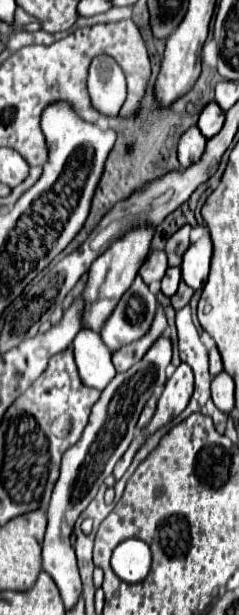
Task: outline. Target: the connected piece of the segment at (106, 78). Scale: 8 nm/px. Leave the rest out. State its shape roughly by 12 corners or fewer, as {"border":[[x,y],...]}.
{"border":[[111,57],[89,67],[95,111],[117,117],[125,103],[123,71]]}

